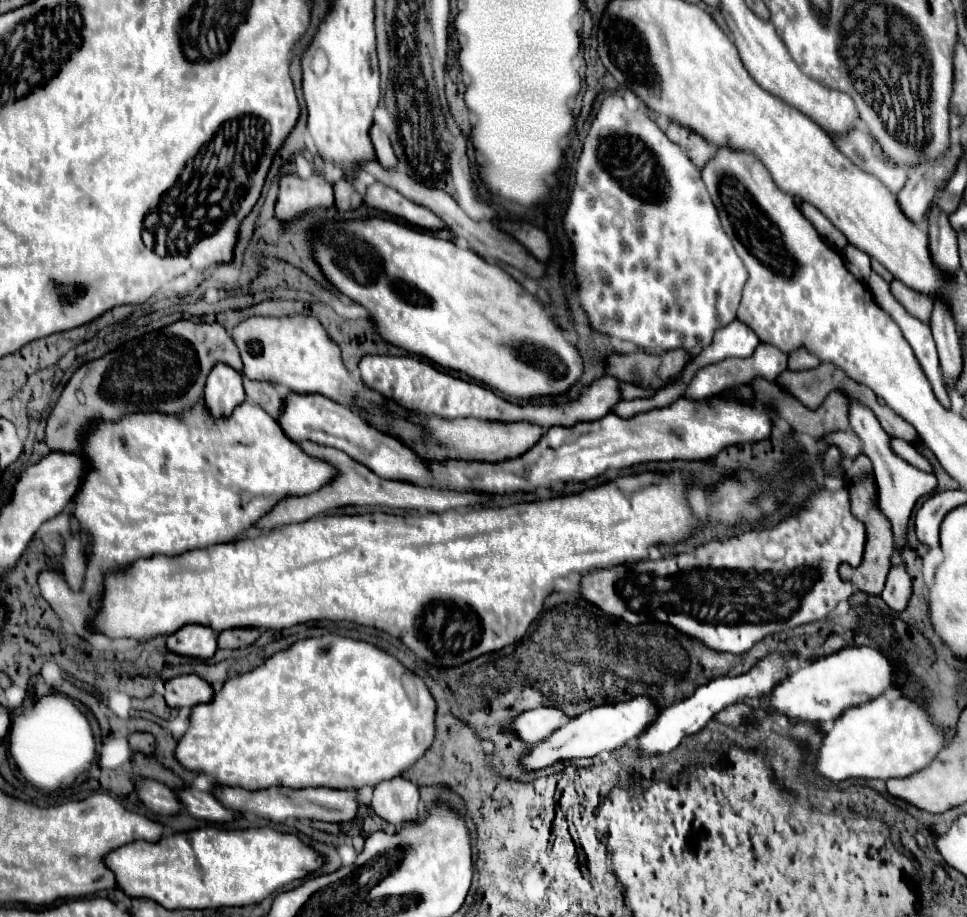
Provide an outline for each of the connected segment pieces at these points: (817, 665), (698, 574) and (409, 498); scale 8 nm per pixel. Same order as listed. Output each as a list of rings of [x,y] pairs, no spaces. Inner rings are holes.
[[[848,646],[830,656],[818,658],[806,668],[792,672],[792,680],[784,680],[770,698],[770,710],[788,718],[808,720],[814,724],[836,720],[848,708],[874,700],[894,684],[894,662],[870,646]]]
[[[828,479],[826,490],[816,492],[808,504],[792,518],[782,520],[776,528],[746,532],[728,542],[708,542],[690,554],[668,556],[664,560],[642,560],[632,564],[620,564],[612,570],[596,570],[582,578],[582,596],[600,606],[606,614],[626,620],[628,624],[646,622],[650,618],[658,622],[668,622],[680,628],[686,636],[702,640],[708,648],[742,654],[752,648],[756,640],[768,634],[784,632],[800,624],[826,618],[842,600],[848,600],[854,592],[854,584],[842,580],[838,568],[842,562],[858,568],[862,562],[866,530],[860,520],[850,512],[850,498],[845,480]],[[766,542],[782,546],[782,558],[766,558]],[[640,610],[648,610],[650,616],[638,616]]]
[[[298,442],[310,456],[316,458],[328,458],[330,464],[336,464],[336,468],[340,468],[340,476],[336,480],[332,480],[332,484],[326,484],[326,488],[320,488],[320,492],[314,492],[312,496],[304,496],[304,500],[284,500],[284,504],[276,506],[276,512],[272,512],[272,516],[268,516],[268,520],[264,520],[262,526],[274,526],[274,524],[292,524],[292,522],[304,522],[328,508],[334,506],[346,506],[346,504],[382,504],[382,506],[392,506],[392,508],[426,508],[432,512],[442,512],[448,508],[464,508],[470,504],[484,504],[490,496],[484,494],[468,494],[468,492],[448,492],[448,490],[438,490],[438,488],[422,488],[422,486],[414,486],[408,482],[392,482],[392,480],[384,480],[380,476],[376,476],[370,468],[366,468],[364,464],[352,460],[348,454],[340,452],[340,450],[332,450],[332,448],[324,448],[312,442]]]

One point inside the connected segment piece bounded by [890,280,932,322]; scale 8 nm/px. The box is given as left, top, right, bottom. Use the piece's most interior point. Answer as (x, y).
(918, 305)

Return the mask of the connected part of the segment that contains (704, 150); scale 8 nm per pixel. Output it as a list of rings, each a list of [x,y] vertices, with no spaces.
[[[670,124],[670,128],[666,130],[668,138],[678,144],[686,156],[702,170],[714,156],[716,156],[716,148],[712,144],[708,144],[706,140],[702,140],[700,136],[696,136],[692,130],[684,128],[684,126],[678,126],[678,124]]]

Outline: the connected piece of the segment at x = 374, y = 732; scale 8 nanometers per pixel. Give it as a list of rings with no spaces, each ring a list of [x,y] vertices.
[[[326,634],[320,638],[304,638],[294,642],[288,650],[276,652],[270,656],[262,666],[230,678],[220,692],[214,694],[214,700],[208,704],[200,704],[192,708],[192,720],[186,734],[180,738],[176,746],[176,758],[182,766],[188,770],[198,770],[204,774],[214,774],[216,782],[222,786],[240,786],[246,790],[260,790],[270,786],[284,786],[284,788],[336,788],[336,790],[358,790],[360,786],[376,786],[384,780],[390,780],[404,770],[408,770],[416,760],[424,756],[424,752],[432,746],[436,736],[436,700],[426,686],[426,682],[410,672],[400,660],[396,660],[392,654],[384,652],[382,648],[364,642],[364,640],[352,640],[348,636],[340,634]]]

